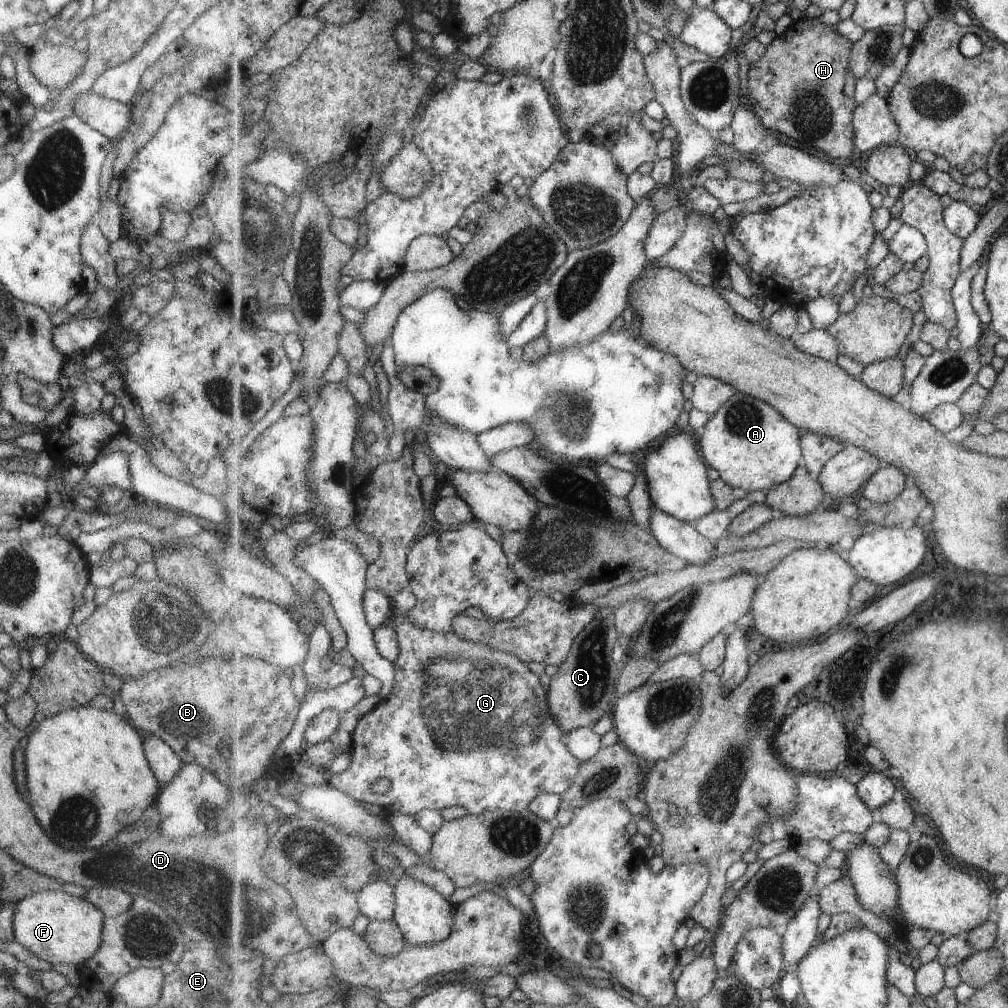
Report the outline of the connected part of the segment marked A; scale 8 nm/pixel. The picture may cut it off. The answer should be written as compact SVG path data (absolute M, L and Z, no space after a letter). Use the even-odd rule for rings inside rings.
M742 392L719 408L698 441L705 465L717 470L729 486L743 488L749 493L755 490L765 493L787 482L799 468L799 460L804 458L801 428L772 404Z

